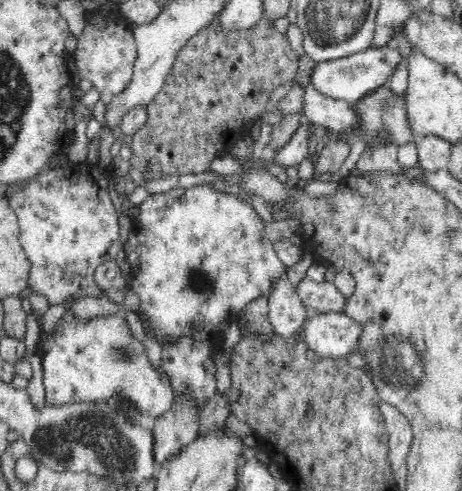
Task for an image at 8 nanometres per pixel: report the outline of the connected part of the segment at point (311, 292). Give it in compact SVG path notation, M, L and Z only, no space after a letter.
M306 277L296 286L296 291L312 313L332 310L342 313L346 306L346 296L338 291L332 281L315 282Z

